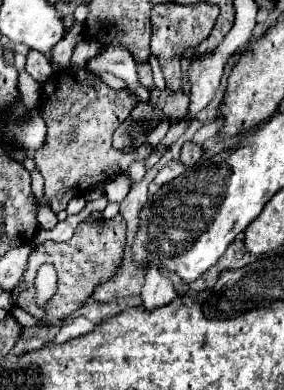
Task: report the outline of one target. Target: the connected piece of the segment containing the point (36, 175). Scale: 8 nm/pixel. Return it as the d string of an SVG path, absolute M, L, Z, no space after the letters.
M34 169L33 171L30 172L30 176L32 180L31 182L32 190L36 199L41 203L49 205L48 199L44 195L44 179L41 173L37 169Z

